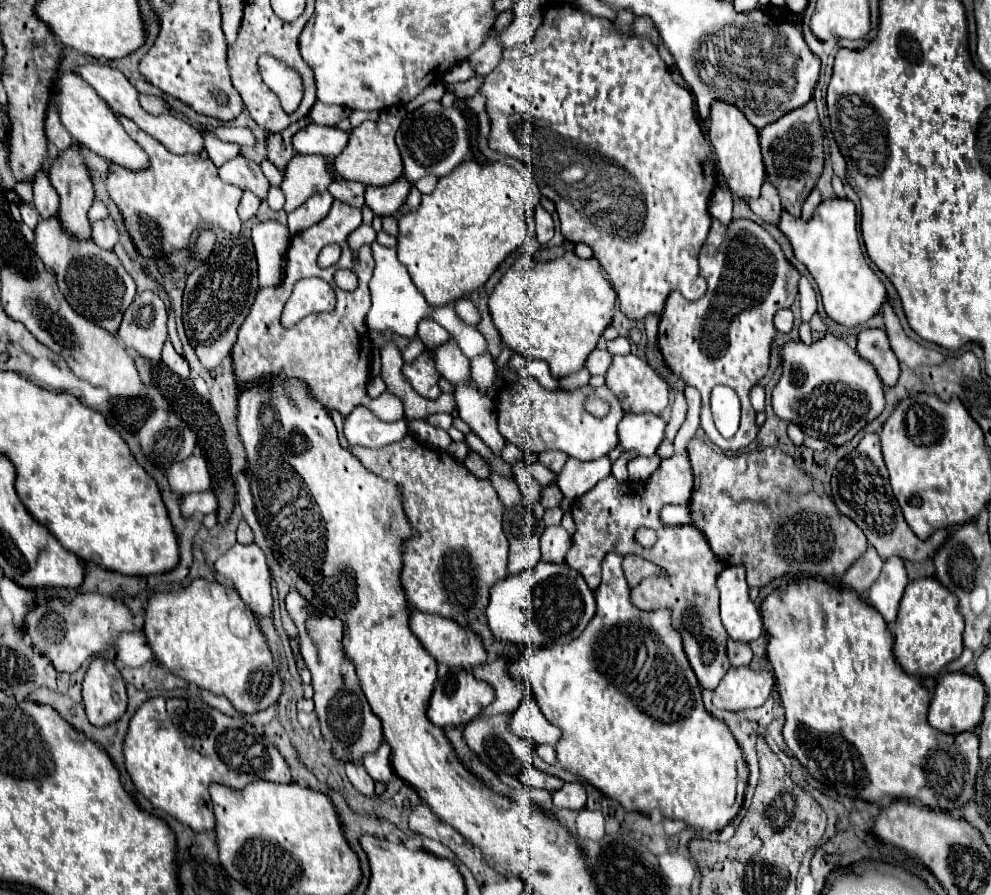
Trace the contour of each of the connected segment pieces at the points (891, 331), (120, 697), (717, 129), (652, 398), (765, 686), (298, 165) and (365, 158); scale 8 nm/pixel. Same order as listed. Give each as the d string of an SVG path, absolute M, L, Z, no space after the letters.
M884 301L882 305L882 317L884 317L884 325L886 325L886 335L890 341L890 349L894 351L894 355L898 357L898 361L904 361L910 369L914 369L916 365L936 365L938 361L944 359L942 353L924 347L920 343L916 343L914 339L906 337L898 317L894 315L892 307L888 301Z
M96 657L82 681L82 703L88 721L104 727L118 721L126 709L126 683L110 659Z
M720 101L714 103L710 113L710 129L708 129L708 141L714 147L716 153L716 165L720 173L724 175L730 193L736 199L758 199L760 187L764 183L764 163L758 143L758 129L750 125L750 121L738 113L734 105L724 105Z
M632 353L630 355L614 355L612 365L606 373L606 385L618 397L618 401L626 413L642 413L642 411L662 413L668 405L668 395L670 395L668 383L654 369L650 369L646 361L638 359Z
M730 667L718 687L712 691L712 703L726 711L744 711L760 707L774 685L770 669Z
M296 153L294 159L288 163L284 181L280 185L280 189L286 195L284 211L292 213L302 203L306 203L310 195L318 191L326 191L332 181L334 179L330 175L326 157Z
M398 105L388 107L380 111L380 117L376 121L364 121L360 127L356 127L350 135L350 141L346 149L334 159L334 169L344 179L364 181L366 185L390 185L396 179L402 177L404 167L398 153L398 147L394 143L396 129L400 127L406 111Z

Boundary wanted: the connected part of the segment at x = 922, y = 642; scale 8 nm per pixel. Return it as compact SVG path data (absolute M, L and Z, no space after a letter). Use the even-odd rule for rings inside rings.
M934 577L910 581L894 623L894 657L910 675L938 675L962 653L962 629L964 617L958 613L956 595L952 591Z

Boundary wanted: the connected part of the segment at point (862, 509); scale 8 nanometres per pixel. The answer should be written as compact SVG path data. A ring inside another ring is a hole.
M866 433L864 439L860 441L860 445L850 455L846 455L838 461L838 465L832 473L830 485L832 483L838 485L836 503L838 503L840 511L844 515L848 515L864 531L864 535L868 537L868 543L878 551L878 555L882 559L898 555L904 561L918 563L918 561L926 561L926 559L934 557L934 553L944 545L948 531L940 529L928 541L920 541L908 527L908 523L902 515L902 509L896 509L900 505L892 493L892 487L888 481L888 471L886 471L882 451L880 451L880 437L876 433Z

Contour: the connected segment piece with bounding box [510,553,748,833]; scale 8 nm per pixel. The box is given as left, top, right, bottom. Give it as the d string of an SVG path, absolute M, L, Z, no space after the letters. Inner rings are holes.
M606 553L604 561L602 561L602 583L600 583L600 587L596 591L596 615L592 617L588 627L580 633L580 637L576 637L574 641L570 641L566 645L554 645L554 647L548 647L548 649L540 649L536 653L528 655L528 657L512 661L510 663L510 671L512 671L512 675L516 679L522 677L522 681L528 683L534 689L536 701L538 701L540 711L544 713L544 717L552 725L562 729L562 739L556 743L556 753L558 753L558 761L560 761L560 765L564 769L572 771L574 775L580 775L580 777L588 779L604 795L620 801L626 811L650 813L652 809L660 809L660 813L664 817L680 819L680 821L692 825L698 831L710 831L710 833L722 831L736 817L736 813L740 811L742 801L744 801L744 789L746 789L746 783L748 783L748 767L746 767L746 761L744 761L744 753L742 753L740 745L736 743L734 735L730 733L728 725L724 721L716 719L714 715L710 715L704 709L700 683L698 683L696 675L692 673L692 667L688 665L688 659L684 657L682 641L680 641L680 635L676 635L676 629L672 629L668 609L638 611L630 603L628 591L630 591L630 587L626 583L624 573L622 573L622 555Z

